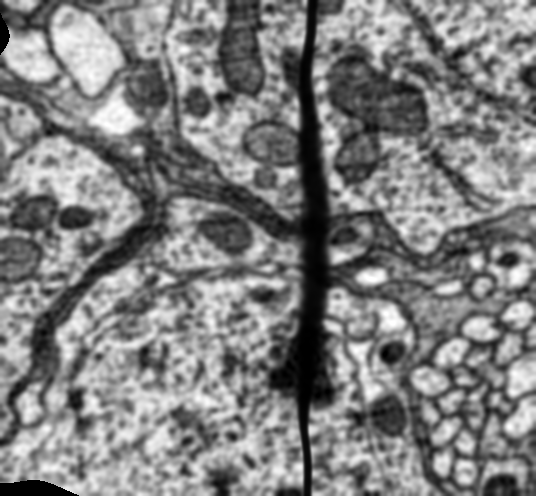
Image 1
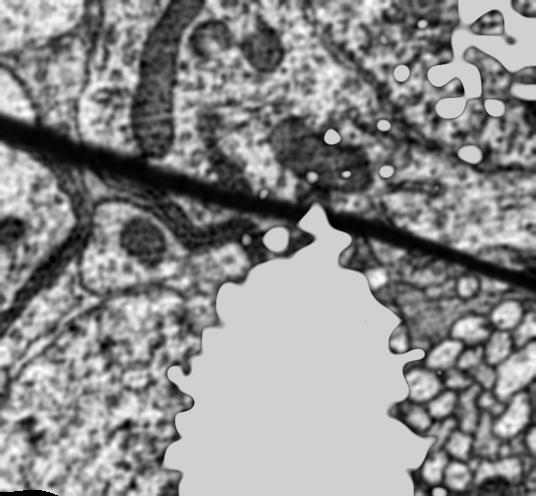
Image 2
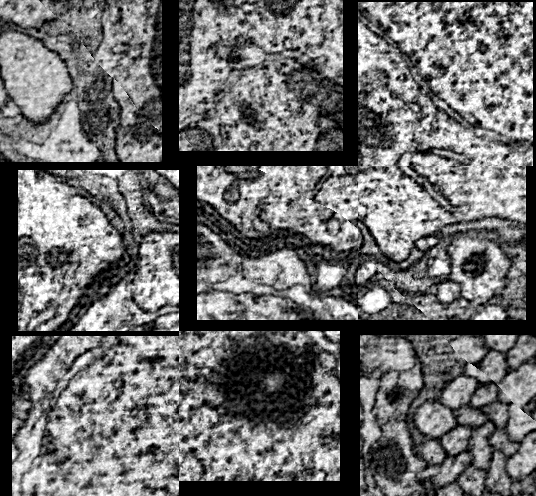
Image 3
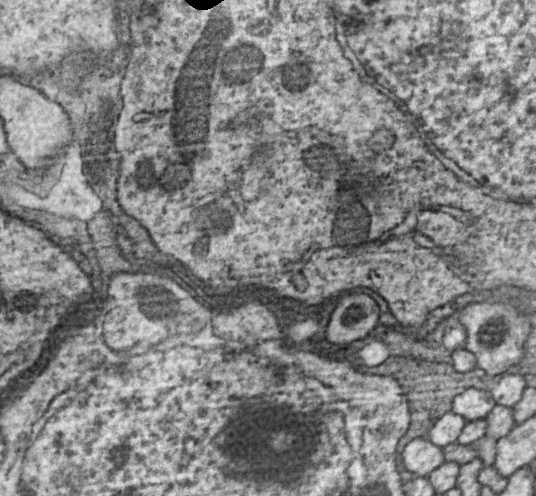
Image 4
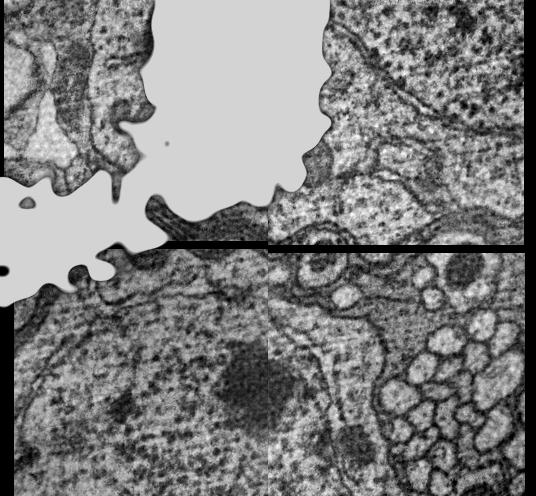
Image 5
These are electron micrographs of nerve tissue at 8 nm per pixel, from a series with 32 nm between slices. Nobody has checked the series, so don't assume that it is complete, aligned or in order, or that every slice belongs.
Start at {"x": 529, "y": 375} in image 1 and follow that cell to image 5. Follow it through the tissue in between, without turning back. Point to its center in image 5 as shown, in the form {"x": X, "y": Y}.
{"x": 497, "y": 383}

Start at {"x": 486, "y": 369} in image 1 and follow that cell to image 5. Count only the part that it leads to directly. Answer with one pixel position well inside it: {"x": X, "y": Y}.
{"x": 464, "y": 382}

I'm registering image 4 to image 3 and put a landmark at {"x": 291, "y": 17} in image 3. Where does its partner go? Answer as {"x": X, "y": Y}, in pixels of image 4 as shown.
{"x": 309, "y": 93}

